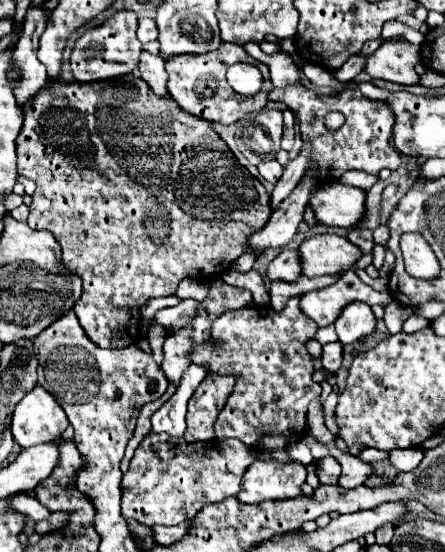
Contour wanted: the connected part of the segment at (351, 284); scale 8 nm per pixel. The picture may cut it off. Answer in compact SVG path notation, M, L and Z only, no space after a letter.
M372 254L363 255L353 266L351 266L351 270L347 270L347 272L345 272L335 284L327 286L327 288L321 288L321 290L313 290L313 292L301 296L301 308L303 308L303 312L305 312L311 320L315 320L319 326L327 326L327 328L319 328L319 330L317 330L315 340L317 340L319 344L337 342L335 328L329 326L329 324L333 324L333 322L339 318L339 312L343 312L343 308L345 308L347 304L359 300L359 302L365 302L365 304L369 304L369 306L373 306L373 304L387 306L387 304L391 302L391 296L389 296L389 294L385 294L385 292L377 292L377 290L373 290L371 286L363 284L363 282L357 278L356 271L358 269L366 269L367 266L372 264L372 260Z

